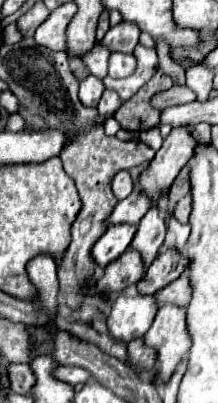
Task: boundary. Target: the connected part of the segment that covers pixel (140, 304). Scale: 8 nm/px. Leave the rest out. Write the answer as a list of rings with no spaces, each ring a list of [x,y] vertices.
[[[125,290],[115,298],[107,318],[107,326],[115,340],[131,342],[133,338],[141,338],[149,330],[155,314],[155,296],[143,296],[139,292],[131,294]]]

